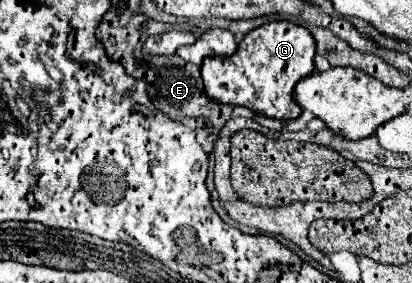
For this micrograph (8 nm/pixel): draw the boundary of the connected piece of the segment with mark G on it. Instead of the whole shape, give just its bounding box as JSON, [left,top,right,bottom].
[202,21,314,119]

